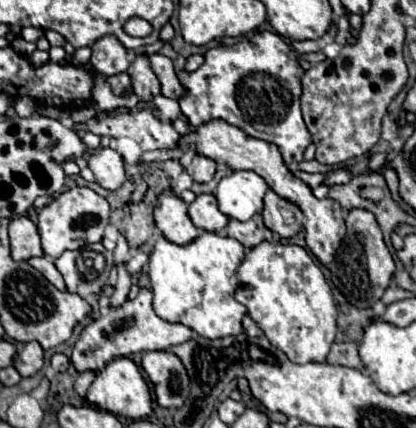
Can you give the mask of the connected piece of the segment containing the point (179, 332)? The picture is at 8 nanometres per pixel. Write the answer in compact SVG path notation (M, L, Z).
M141 290L135 300L127 300L119 308L111 308L109 314L93 320L79 336L79 340L73 346L71 362L77 368L77 372L85 370L95 370L99 372L107 362L119 358L119 356L131 356L137 352L147 352L147 350L167 350L175 344L183 344L191 340L193 330L183 324L173 324L163 318L159 318L153 310L153 294L151 290Z

